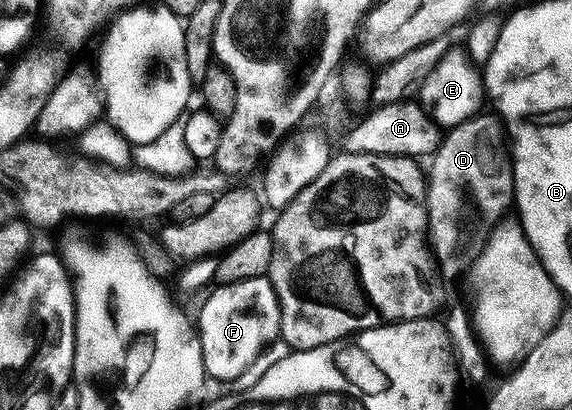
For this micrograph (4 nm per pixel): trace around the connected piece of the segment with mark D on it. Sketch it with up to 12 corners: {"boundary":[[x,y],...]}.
{"boundary":[[501,117],[449,127],[429,159],[428,240],[450,278],[514,200]]}

